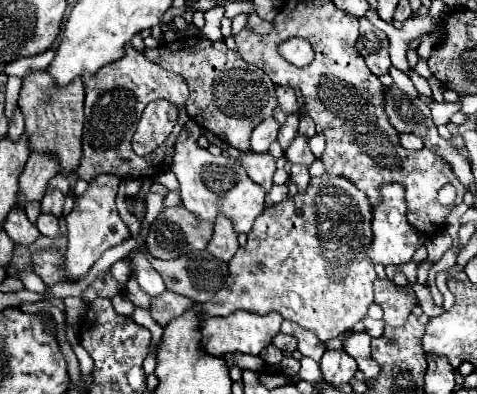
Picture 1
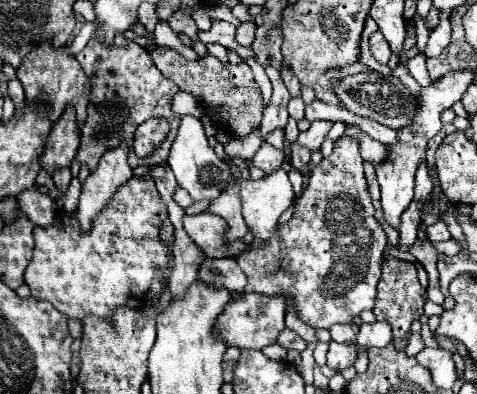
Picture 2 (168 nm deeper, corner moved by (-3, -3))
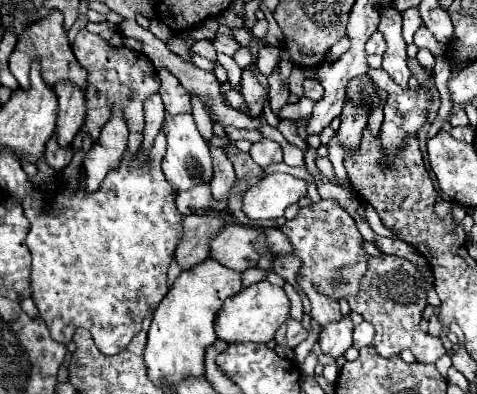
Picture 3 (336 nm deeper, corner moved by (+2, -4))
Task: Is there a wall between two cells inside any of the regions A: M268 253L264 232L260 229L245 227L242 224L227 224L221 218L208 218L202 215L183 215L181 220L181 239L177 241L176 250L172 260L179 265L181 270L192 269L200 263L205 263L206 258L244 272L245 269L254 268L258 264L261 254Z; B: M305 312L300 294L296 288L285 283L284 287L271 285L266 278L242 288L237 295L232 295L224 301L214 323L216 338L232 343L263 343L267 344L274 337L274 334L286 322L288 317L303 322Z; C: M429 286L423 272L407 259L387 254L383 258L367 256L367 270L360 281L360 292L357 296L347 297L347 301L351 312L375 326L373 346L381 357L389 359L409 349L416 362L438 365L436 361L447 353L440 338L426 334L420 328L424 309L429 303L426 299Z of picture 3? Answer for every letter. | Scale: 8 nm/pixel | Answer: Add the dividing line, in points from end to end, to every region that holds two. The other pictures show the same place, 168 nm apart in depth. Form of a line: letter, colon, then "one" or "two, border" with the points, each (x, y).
A: two, border (227, 224), (221, 226), (209, 239), (209, 255)
B: two, border (283, 287), (283, 291), (290, 304), (289, 316)
C: one

